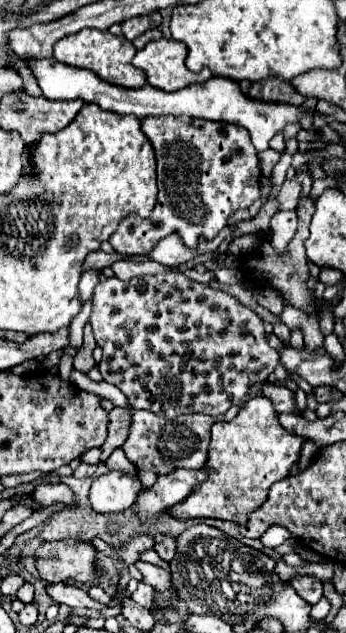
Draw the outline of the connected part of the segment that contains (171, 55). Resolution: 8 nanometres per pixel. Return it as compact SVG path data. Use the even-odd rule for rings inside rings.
M160 38L148 42L136 52L136 66L142 68L152 86L160 86L166 92L186 88L190 84L206 82L212 72L204 68L202 72L190 72L184 64L188 48L182 42Z

